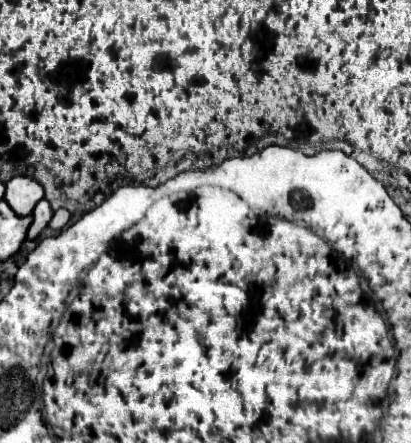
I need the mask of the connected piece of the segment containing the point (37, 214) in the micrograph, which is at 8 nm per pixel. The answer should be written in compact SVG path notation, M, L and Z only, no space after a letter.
M42 199L42 201L36 205L36 209L34 209L32 215L34 215L34 223L32 223L32 227L28 229L28 239L30 239L30 241L34 241L34 239L42 233L42 229L48 227L48 223L50 223L50 219L52 219L50 203L48 203L46 199Z

